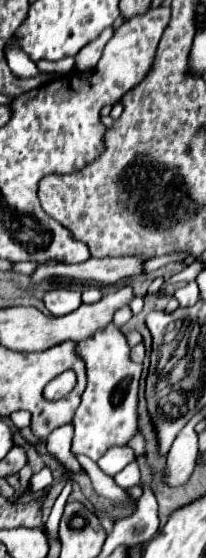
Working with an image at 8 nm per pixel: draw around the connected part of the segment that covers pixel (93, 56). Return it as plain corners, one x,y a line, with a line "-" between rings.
109,27
109,29
105,29
95,41
91,41
91,43
87,43
79,53
77,53
77,57
75,57
75,65
77,65
77,71
93,71
95,69
95,65
99,63
99,59
101,59
101,53
103,53
103,47
107,45
107,41
111,39
111,35
113,35
113,29

